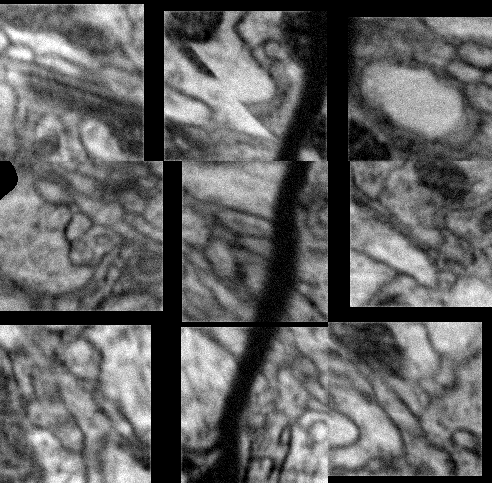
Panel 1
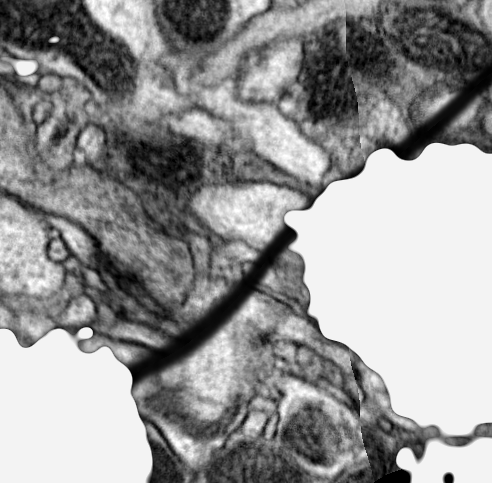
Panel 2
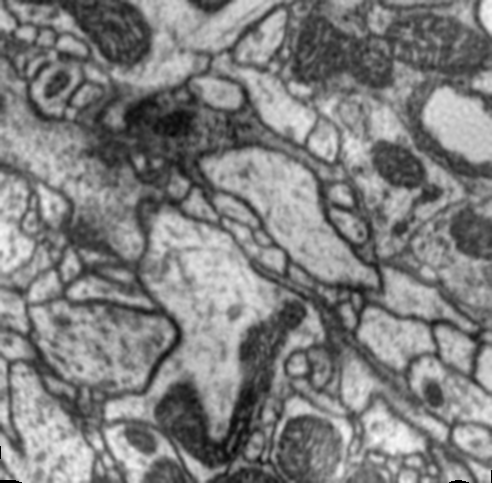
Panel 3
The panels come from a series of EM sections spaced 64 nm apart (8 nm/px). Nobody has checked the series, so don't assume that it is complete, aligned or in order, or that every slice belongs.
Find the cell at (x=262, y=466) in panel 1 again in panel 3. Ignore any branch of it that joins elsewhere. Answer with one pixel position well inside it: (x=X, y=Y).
(x=255, y=445)

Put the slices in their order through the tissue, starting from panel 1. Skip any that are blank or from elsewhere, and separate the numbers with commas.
1, 2, 3

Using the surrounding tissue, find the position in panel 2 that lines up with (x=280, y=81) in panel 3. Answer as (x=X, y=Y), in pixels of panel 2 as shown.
(x=292, y=120)

